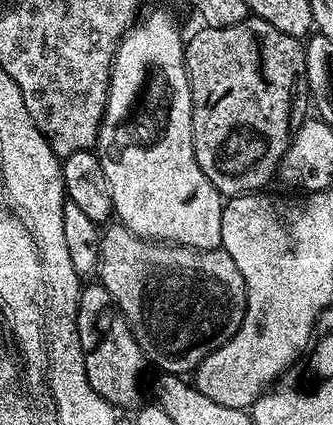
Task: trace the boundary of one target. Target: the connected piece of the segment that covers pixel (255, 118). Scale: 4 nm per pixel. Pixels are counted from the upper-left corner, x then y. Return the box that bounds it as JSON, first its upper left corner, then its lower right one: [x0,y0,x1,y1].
[186,17,306,197]

